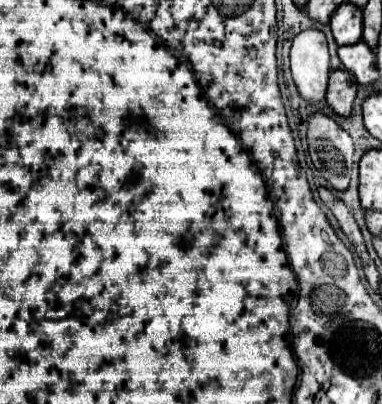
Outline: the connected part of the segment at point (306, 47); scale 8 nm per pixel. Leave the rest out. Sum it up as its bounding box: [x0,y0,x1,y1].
[291,31,329,103]

